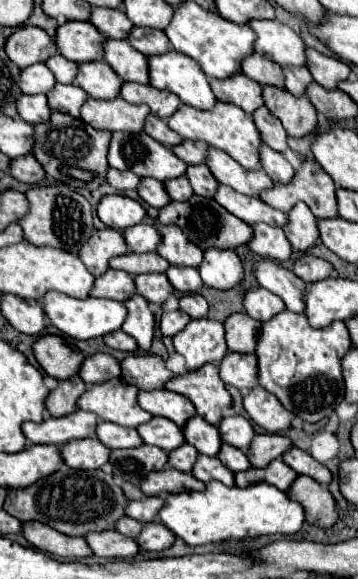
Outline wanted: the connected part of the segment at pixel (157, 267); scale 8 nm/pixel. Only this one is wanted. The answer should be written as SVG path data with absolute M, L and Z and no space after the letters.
M128 253L122 257L114 257L110 261L110 267L128 271L132 275L140 275L140 273L166 273L170 263L162 259L158 253L140 253L140 255Z

